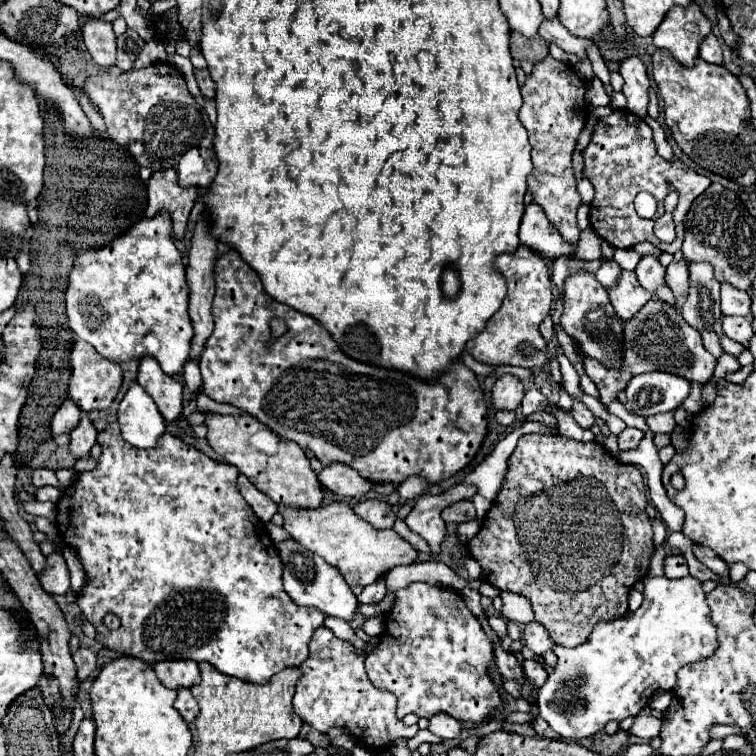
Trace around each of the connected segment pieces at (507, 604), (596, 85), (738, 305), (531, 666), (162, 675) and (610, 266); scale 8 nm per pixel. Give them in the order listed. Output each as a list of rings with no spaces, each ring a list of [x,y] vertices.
[[[502,591],[502,601],[504,601],[504,609],[502,609],[502,615],[514,623],[520,623],[520,625],[526,625],[530,621],[534,621],[534,613],[532,613],[532,607],[530,603],[526,601],[526,597],[520,597],[518,593],[512,593],[512,591]]]
[[[594,76],[586,92],[586,102],[589,102],[589,109],[593,110],[600,106],[610,105],[610,97],[606,93],[602,81]]]
[[[732,285],[720,287],[720,311],[722,315],[750,315],[750,295],[748,291],[740,291]]]
[[[524,661],[522,663],[524,667],[524,679],[530,687],[542,687],[544,685],[544,667],[536,661]]]
[[[162,661],[154,665],[154,671],[168,689],[190,689],[192,685],[200,683],[200,671],[196,661]]]
[[[612,259],[612,261],[606,261],[600,269],[598,269],[598,281],[604,285],[604,289],[610,289],[612,285],[616,285],[618,277],[620,277],[620,267],[618,263]]]

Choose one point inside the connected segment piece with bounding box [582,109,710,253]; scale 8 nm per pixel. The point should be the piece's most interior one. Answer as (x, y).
(621, 160)

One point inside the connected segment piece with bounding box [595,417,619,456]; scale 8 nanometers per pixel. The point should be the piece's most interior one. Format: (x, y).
(611, 444)

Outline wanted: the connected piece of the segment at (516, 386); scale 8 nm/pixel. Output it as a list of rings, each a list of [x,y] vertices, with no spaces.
[[[502,375],[502,379],[496,381],[492,389],[492,405],[494,409],[506,409],[514,411],[524,397],[524,387],[518,377],[514,375]]]

